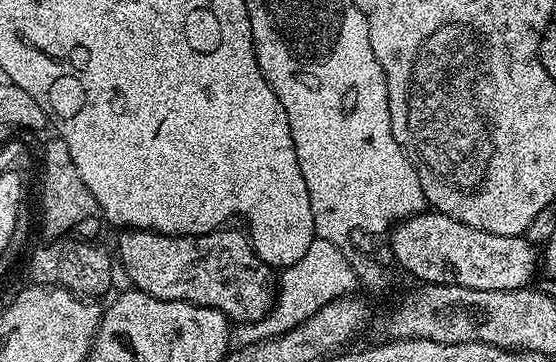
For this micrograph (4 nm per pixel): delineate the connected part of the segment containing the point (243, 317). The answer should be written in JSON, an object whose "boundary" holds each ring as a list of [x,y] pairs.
{"boundary":[[[133,228],[119,233],[120,245],[117,246],[115,255],[118,257],[119,267],[120,264],[124,267],[124,272],[132,283],[129,285],[135,291],[145,292],[163,300],[184,300],[188,304],[213,308],[237,325],[253,324],[255,320],[261,320],[272,308],[278,280],[274,269],[262,262],[262,258],[258,258],[249,237],[243,231],[224,231],[228,230],[207,232],[204,236],[167,236],[145,228]]]}

